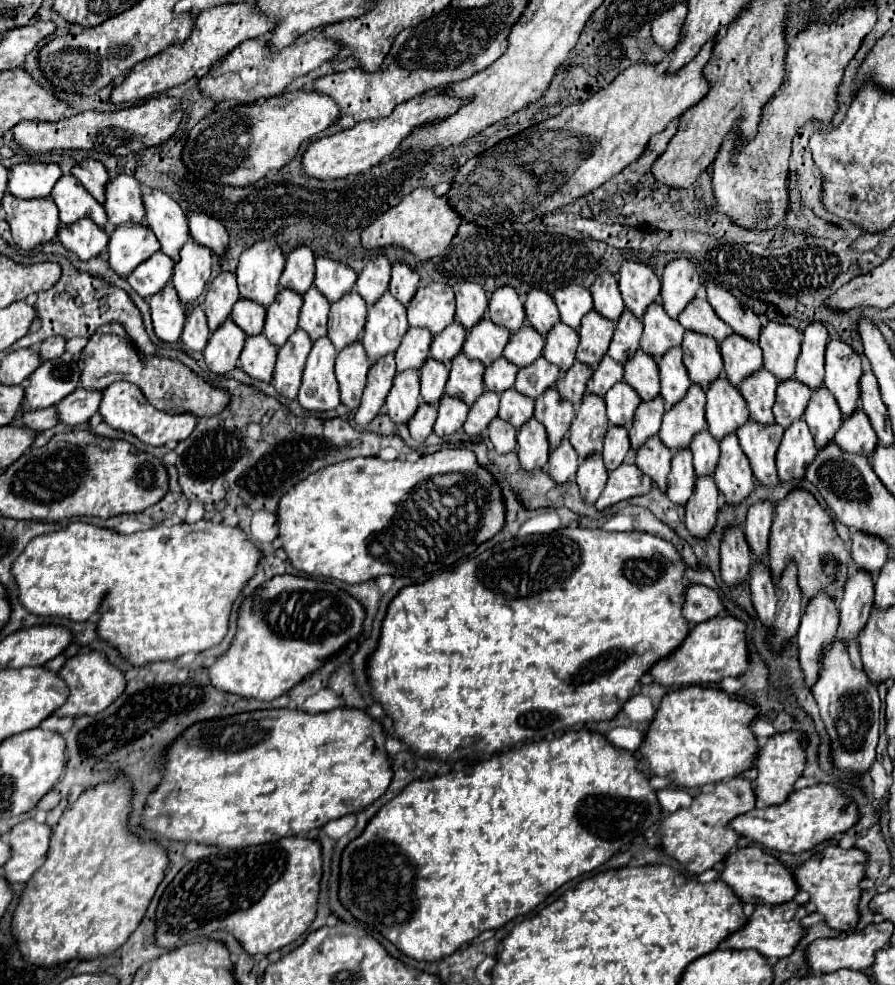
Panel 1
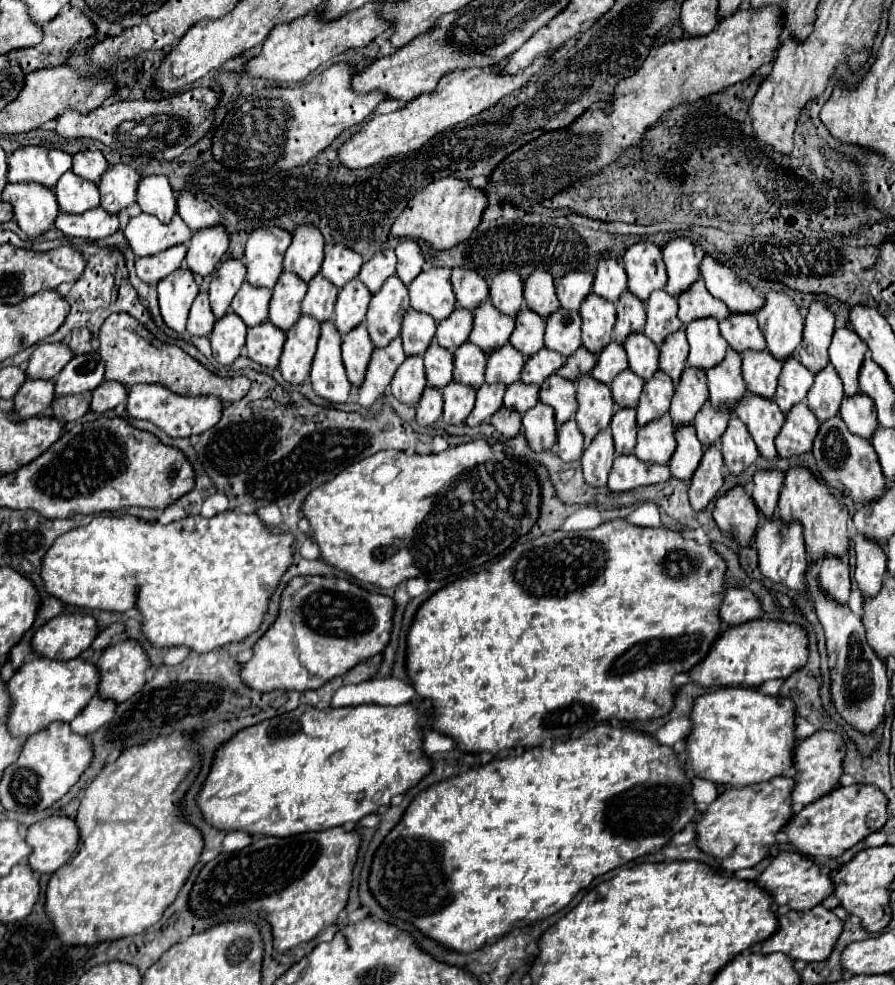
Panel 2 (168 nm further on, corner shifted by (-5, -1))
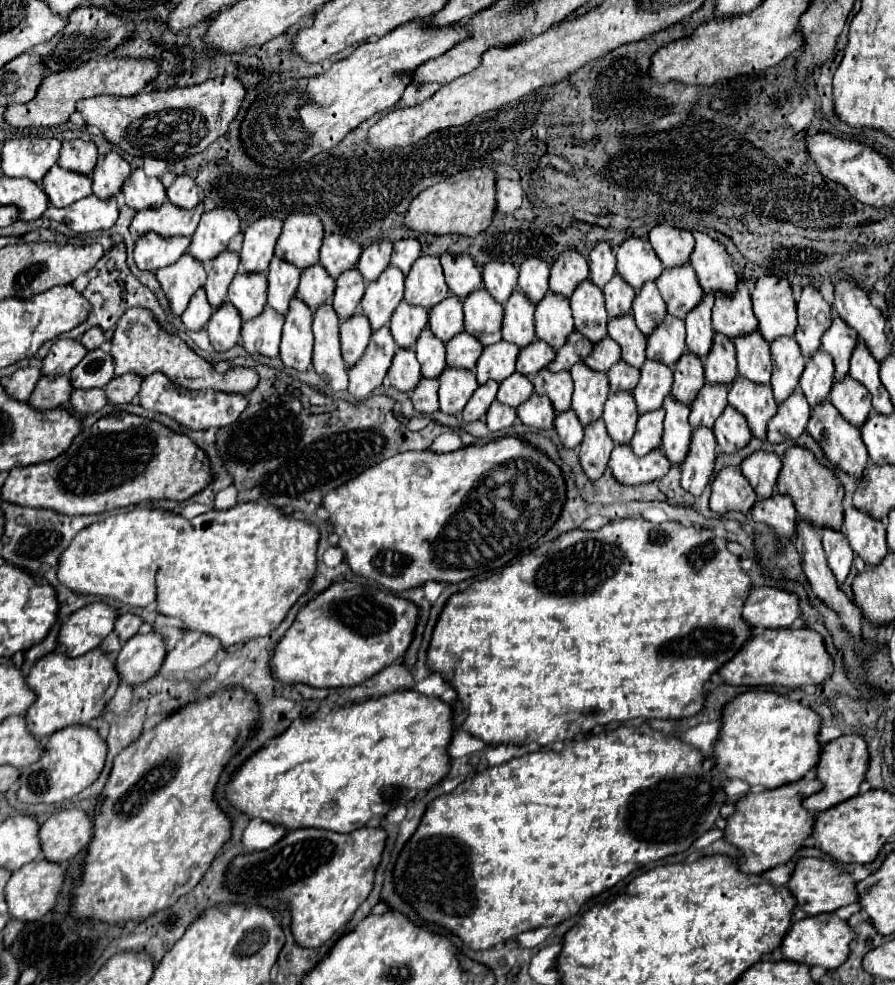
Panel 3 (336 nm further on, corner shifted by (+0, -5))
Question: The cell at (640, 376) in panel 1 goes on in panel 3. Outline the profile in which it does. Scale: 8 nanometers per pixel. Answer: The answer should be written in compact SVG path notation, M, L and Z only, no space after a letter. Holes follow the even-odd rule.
M631 313L609 319L607 333L609 333L611 339L615 339L621 345L623 361L627 361L629 365L639 369L645 361L645 341L647 341L647 337L635 327L635 319L631 319Z

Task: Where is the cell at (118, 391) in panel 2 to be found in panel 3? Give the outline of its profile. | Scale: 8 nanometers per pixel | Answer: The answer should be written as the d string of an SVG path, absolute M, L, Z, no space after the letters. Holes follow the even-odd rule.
M127 373L127 375L113 377L107 383L107 387L105 387L109 403L115 403L115 405L131 403L133 397L139 393L141 383L143 383L143 377L141 375L135 375L135 373Z

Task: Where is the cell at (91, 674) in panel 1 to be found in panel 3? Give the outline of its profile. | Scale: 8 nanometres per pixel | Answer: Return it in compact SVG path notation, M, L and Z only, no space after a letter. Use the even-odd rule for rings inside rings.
M145 633L131 637L117 655L117 669L121 681L129 685L143 683L159 673L167 655L165 639L161 633Z

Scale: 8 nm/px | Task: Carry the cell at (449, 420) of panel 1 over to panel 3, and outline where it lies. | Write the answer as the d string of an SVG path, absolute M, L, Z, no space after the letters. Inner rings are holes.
M445 367L443 375L439 375L439 405L443 413L459 415L473 391L479 387L473 371L463 371L457 367Z

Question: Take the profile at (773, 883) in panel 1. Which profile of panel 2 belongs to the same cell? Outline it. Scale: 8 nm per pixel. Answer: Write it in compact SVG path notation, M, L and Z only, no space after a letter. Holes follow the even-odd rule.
M780 851L778 855L768 857L768 867L754 879L778 905L786 905L796 911L806 911L816 907L824 897L832 895L830 875L822 875L818 865L802 857L796 851Z

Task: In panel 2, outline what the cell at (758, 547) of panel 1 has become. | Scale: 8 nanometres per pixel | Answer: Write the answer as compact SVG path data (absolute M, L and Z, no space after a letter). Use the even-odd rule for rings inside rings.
M756 471L752 499L764 519L772 519L776 515L776 503L780 497L784 475L778 471Z

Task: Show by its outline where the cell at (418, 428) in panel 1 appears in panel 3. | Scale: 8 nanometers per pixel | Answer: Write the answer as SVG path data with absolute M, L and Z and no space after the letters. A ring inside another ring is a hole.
M421 379L419 385L413 389L411 393L411 401L415 405L415 409L419 413L425 413L425 415L431 415L439 409L439 403L437 403L437 389L439 389L439 381L435 379Z

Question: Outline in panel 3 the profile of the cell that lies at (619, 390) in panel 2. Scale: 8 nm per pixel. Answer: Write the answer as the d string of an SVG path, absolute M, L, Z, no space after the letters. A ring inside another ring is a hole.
M623 361L615 363L615 367L611 367L607 375L609 375L611 391L633 391L635 385L639 383L639 369Z

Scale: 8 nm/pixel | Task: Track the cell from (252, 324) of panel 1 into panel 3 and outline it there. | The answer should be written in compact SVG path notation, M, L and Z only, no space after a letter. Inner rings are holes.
M239 271L229 285L227 301L239 309L243 321L257 317L267 301L267 277L245 275Z

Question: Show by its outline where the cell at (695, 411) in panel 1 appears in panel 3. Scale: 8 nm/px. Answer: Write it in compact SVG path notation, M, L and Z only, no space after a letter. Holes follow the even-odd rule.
M685 351L683 357L679 357L677 365L675 365L675 381L673 381L673 389L671 395L685 403L691 405L693 399L697 397L699 389L705 385L705 377L703 377L703 363L695 353Z

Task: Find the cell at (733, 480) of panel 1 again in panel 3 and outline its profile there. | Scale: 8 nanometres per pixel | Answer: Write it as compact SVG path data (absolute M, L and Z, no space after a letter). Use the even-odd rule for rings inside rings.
M727 405L727 411L723 411L723 415L719 415L719 419L715 421L713 433L721 453L735 453L737 449L745 447L753 437L743 415L731 405Z

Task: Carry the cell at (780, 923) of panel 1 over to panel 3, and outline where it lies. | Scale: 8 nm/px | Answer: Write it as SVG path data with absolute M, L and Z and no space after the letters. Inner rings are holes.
M821 913L815 917L807 917L803 921L795 921L791 925L791 931L785 935L781 943L781 951L785 959L795 963L805 963L809 967L821 965L825 969L837 969L841 963L845 963L851 943L855 939L855 931L849 927L847 921L839 919L835 913Z

